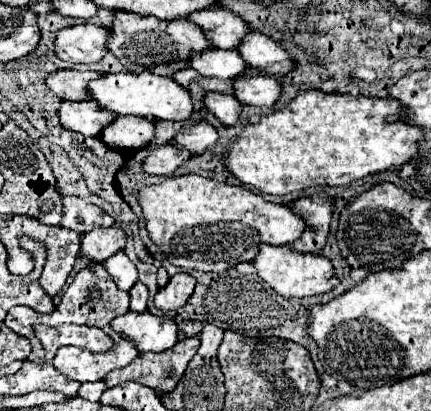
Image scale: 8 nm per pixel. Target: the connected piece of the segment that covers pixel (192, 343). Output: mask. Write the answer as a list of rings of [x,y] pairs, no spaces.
[[[185,337],[179,339],[167,351],[141,353],[127,367],[111,371],[105,377],[107,387],[115,387],[125,381],[137,381],[141,385],[153,387],[157,393],[167,393],[179,383],[187,363],[193,359],[197,349],[199,349],[199,337]]]

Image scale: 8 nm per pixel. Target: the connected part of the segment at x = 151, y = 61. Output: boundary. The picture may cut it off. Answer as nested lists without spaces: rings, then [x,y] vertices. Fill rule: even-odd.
[[[119,11],[115,13],[115,23],[111,29],[113,29],[113,35],[107,47],[127,67],[127,71],[133,71],[133,73],[151,71],[155,75],[171,77],[177,71],[191,67],[191,53],[201,53],[213,47],[211,41],[205,37],[205,31],[189,19],[167,23],[151,15],[143,17],[137,13]]]

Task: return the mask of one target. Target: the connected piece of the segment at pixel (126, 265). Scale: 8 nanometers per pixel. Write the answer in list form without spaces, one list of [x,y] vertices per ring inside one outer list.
[[[117,251],[113,257],[109,257],[105,267],[107,267],[109,275],[113,277],[113,281],[117,283],[117,287],[123,291],[129,291],[133,287],[133,283],[137,281],[137,267],[125,255],[125,251]]]

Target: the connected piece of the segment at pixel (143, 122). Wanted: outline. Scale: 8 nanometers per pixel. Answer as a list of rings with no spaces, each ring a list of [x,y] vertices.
[[[115,117],[115,123],[103,131],[101,139],[109,147],[139,151],[155,137],[155,123],[139,117]]]

